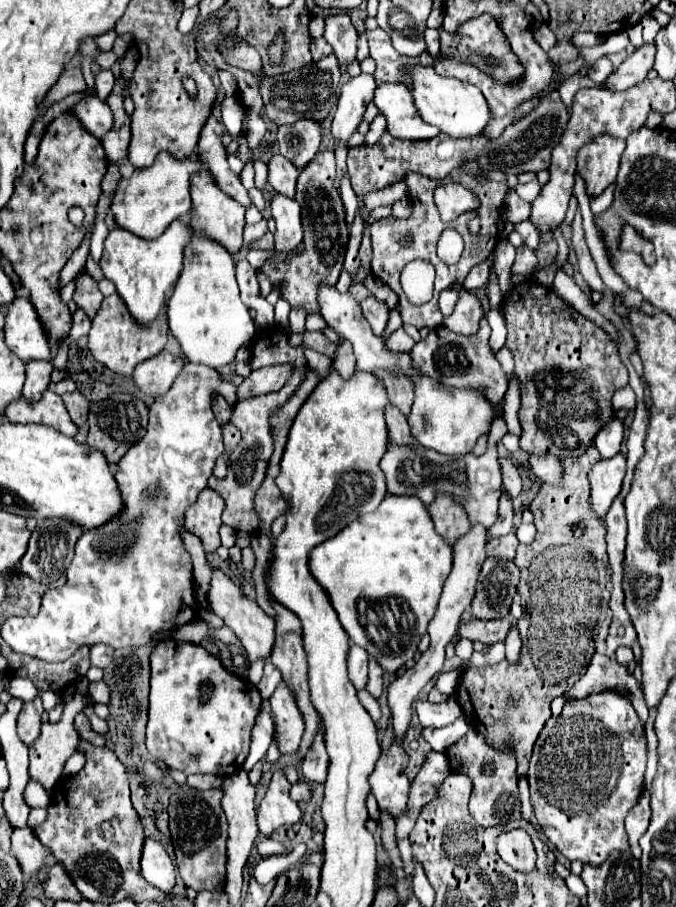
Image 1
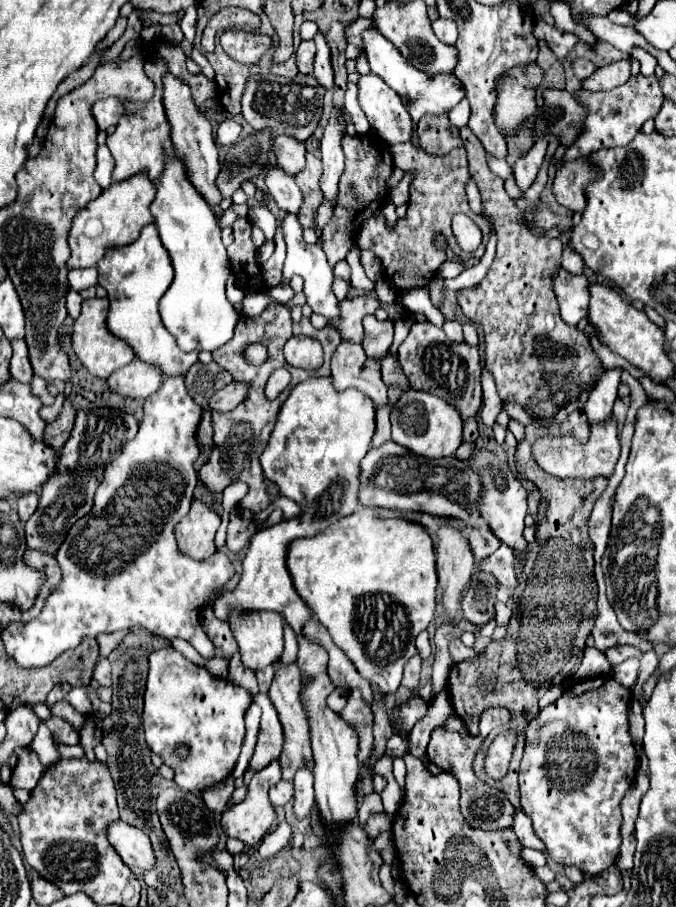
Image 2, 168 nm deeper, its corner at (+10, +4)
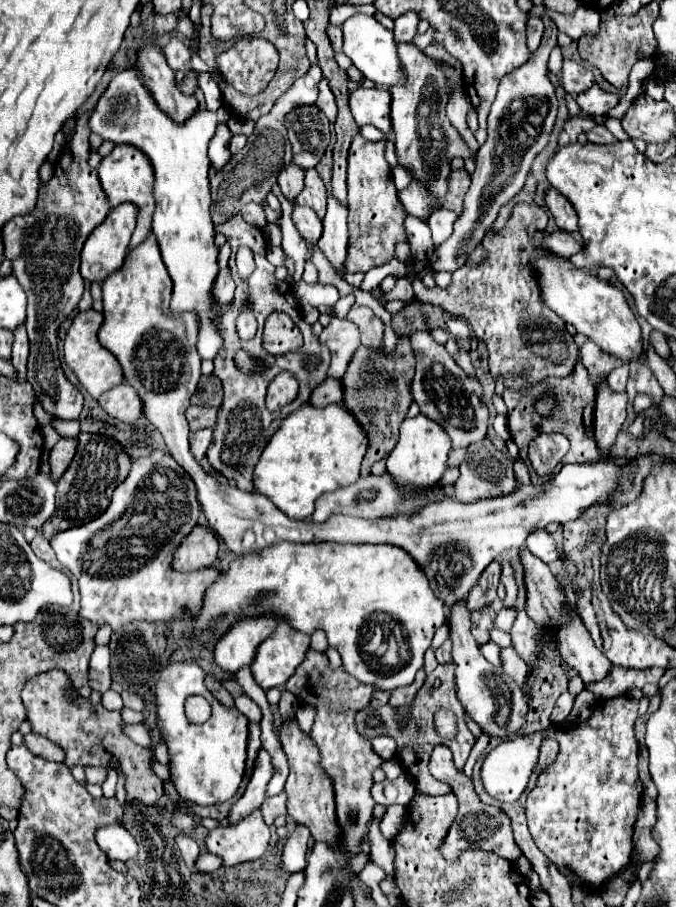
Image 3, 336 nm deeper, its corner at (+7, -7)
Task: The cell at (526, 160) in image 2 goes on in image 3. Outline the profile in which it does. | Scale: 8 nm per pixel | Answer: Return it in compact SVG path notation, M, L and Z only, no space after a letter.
M575 115L575 117L567 119L565 127L563 127L561 135L559 135L559 147L575 143L579 133L587 133L587 131L591 131L591 127L595 127L595 121L589 119L587 115Z

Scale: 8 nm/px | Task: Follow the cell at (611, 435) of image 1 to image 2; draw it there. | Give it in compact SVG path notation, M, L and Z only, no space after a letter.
M620 368L606 370L604 376L592 388L592 392L588 396L588 402L584 406L584 414L588 416L590 424L606 422L612 416L616 390L618 390L618 384L620 384L620 372L622 372Z

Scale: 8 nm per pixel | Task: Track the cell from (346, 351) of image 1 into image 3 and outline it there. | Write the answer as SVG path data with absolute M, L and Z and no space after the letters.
M327 379L325 383L321 383L309 399L309 405L313 407L325 407L331 403L339 403L343 399L343 387L339 379Z

